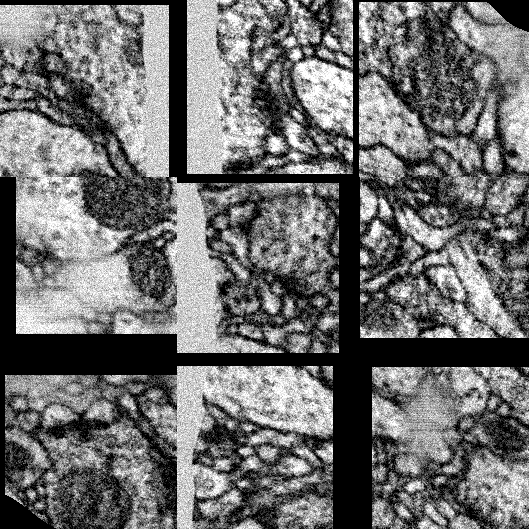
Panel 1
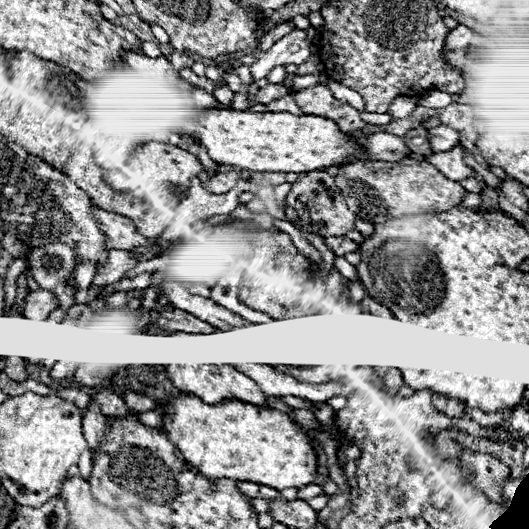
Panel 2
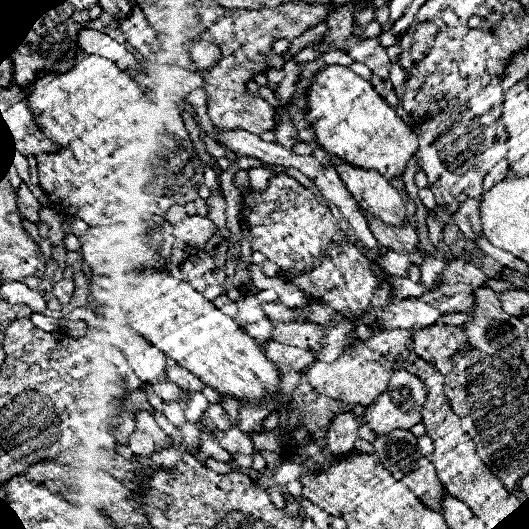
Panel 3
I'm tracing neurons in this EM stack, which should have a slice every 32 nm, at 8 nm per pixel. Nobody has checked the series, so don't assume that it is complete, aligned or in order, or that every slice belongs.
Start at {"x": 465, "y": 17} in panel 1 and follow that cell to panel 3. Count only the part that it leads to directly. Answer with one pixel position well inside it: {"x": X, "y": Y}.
{"x": 528, "y": 131}

